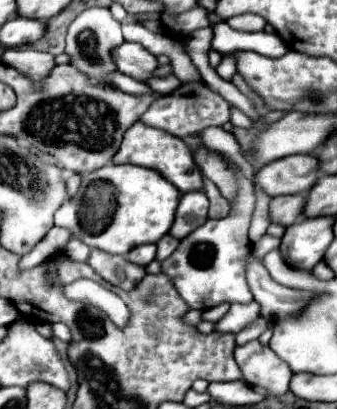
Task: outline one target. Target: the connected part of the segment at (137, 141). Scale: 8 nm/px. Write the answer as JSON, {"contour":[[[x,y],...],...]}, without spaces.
{"contour":[[[141,121],[133,123],[133,127],[129,127],[129,131],[125,131],[123,143],[121,143],[119,151],[113,157],[113,163],[115,165],[131,163],[131,165],[141,165],[141,167],[155,169],[169,183],[173,183],[179,189],[179,193],[191,193],[191,191],[203,189],[203,177],[199,181],[199,167],[193,159],[191,149],[181,139],[169,135],[167,131],[157,131],[153,127],[145,127]]]}

